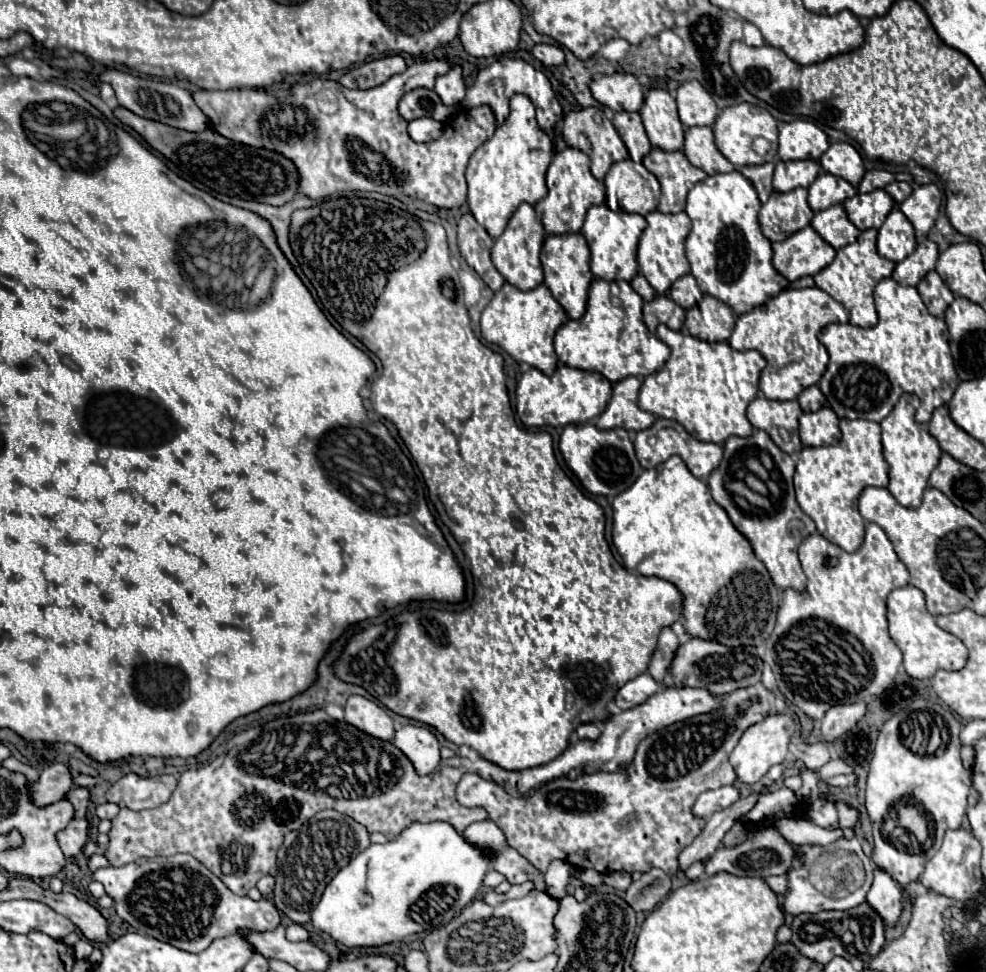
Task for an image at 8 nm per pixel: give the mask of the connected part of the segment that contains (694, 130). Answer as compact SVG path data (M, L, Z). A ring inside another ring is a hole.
M689 127L685 131L683 153L687 155L691 165L703 169L707 175L729 173L735 169L735 165L729 163L715 147L711 127Z

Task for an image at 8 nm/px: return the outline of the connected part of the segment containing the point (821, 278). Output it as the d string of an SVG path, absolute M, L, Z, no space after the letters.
M867 229L859 235L859 239L851 245L845 245L837 251L835 259L831 265L827 265L825 269L821 269L813 279L815 285L819 289L823 289L825 293L829 293L835 301L843 303L849 309L849 323L857 325L857 327L873 327L877 323L877 311L875 311L875 301L873 301L873 289L875 285L885 279L891 277L895 263L881 257L877 253L875 247L877 241L877 229Z

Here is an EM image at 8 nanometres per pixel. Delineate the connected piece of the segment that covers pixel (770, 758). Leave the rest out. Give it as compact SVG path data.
M775 713L771 717L765 717L763 721L751 725L751 729L747 729L747 733L743 733L743 737L739 739L737 747L733 749L729 761L737 771L737 779L743 783L757 783L773 765L783 763L787 759L789 753L789 741L795 733L795 721L791 715L787 713Z

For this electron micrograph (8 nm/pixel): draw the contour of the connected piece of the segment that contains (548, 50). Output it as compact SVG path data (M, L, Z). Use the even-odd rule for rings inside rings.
M535 45L533 55L543 65L561 65L565 61L565 55L563 55L561 47L557 47L557 45Z

